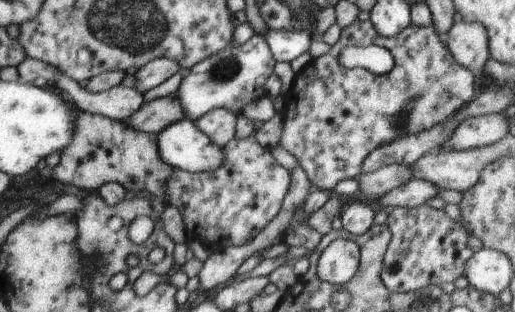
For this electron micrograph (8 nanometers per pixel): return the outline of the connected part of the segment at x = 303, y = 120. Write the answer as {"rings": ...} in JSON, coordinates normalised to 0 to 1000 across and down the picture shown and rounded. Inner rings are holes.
{"rings":[[[691,64],[664,93],[660,122],[639,163],[608,186],[586,215],[569,253],[569,279],[553,304],[550,426],[542,468],[577,506],[600,580],[617,606],[641,609],[670,574],[691,574],[701,551],[709,506],[732,471],[751,465],[786,433],[810,433],[845,401],[856,401],[922,314],[922,247],[913,221],[883,196],[872,147],[845,99],[845,80],[829,87],[790,83],[775,112],[740,119],[718,64]],[[734,144],[750,151],[763,173],[763,221],[751,240],[724,240],[709,221],[670,221],[654,183],[666,154],[678,147]]]}

